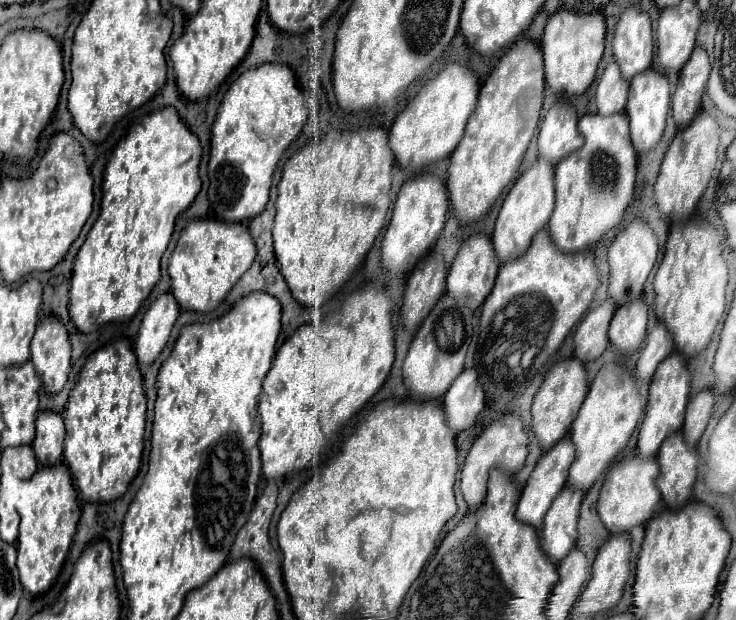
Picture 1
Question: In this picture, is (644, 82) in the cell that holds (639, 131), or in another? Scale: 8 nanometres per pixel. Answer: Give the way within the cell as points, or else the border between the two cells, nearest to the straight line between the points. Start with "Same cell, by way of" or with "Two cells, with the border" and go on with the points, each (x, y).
Same cell, by way of (646, 114), (639, 91)

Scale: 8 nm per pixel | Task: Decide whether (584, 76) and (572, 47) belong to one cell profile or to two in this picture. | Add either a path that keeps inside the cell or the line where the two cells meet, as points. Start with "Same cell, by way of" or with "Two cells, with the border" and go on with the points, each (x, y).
Same cell, by way of (577, 76)

